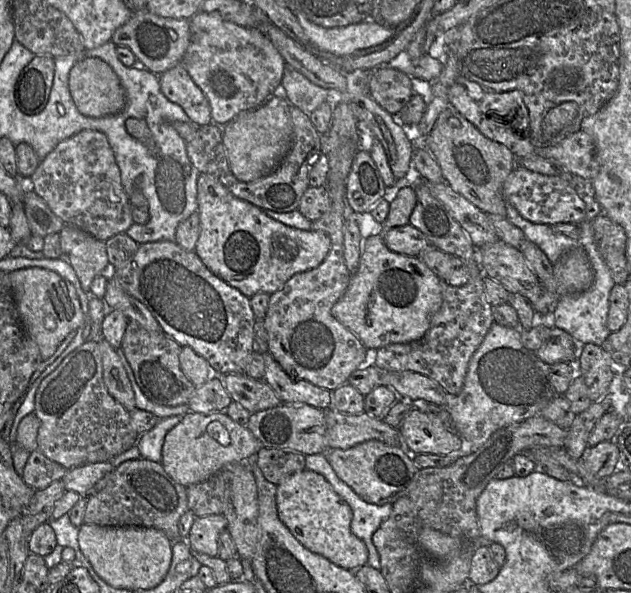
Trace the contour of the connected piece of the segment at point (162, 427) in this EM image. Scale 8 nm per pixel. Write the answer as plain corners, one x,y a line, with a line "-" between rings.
174,415
159,419
151,430
140,435
136,446
140,451
141,458
160,463
164,438
168,431
181,421
183,416

